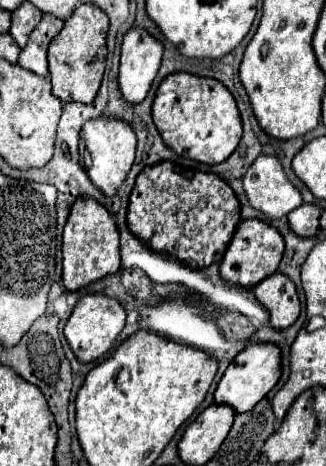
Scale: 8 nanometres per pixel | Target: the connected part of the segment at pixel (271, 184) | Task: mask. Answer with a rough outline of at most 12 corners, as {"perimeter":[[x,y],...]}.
{"perimeter":[[259,155],[243,179],[251,207],[279,219],[303,203],[279,159]]}

